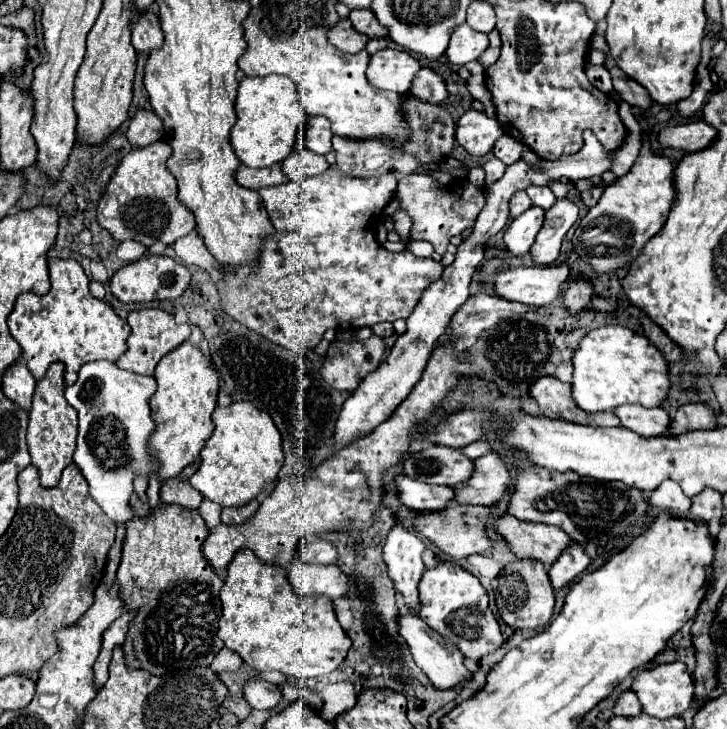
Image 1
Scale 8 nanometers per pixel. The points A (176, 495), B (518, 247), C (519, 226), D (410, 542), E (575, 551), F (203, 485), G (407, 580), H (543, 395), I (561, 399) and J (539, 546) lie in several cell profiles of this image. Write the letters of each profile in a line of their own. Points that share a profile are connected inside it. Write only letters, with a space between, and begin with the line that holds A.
A
B C
D G
E
F
H I
J

